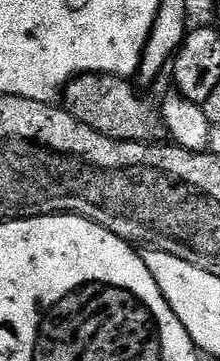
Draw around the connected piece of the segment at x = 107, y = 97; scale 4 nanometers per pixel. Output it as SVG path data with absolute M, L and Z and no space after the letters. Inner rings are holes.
M78 74L63 87L63 109L79 124L87 124L95 132L120 142L153 144L163 134L163 123L158 111L153 110L133 91L132 81L116 74Z

